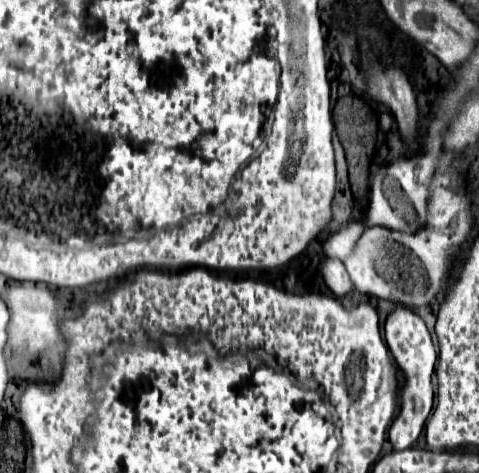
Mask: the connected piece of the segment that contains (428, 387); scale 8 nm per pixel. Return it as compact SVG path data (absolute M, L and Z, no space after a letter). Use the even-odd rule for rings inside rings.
M396 308L386 318L386 344L396 358L398 366L404 370L406 386L402 390L402 408L394 424L390 426L388 438L394 446L394 450L406 450L410 448L416 438L420 436L426 418L430 416L432 404L434 404L434 390L432 390L432 374L438 358L437 349L432 342L432 336L424 324L424 320L412 310L412 308Z

